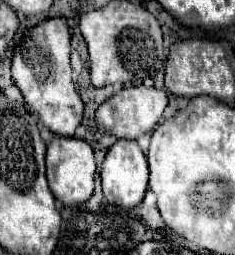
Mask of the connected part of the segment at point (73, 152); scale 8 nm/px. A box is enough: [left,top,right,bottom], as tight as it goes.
[47,137,95,205]

